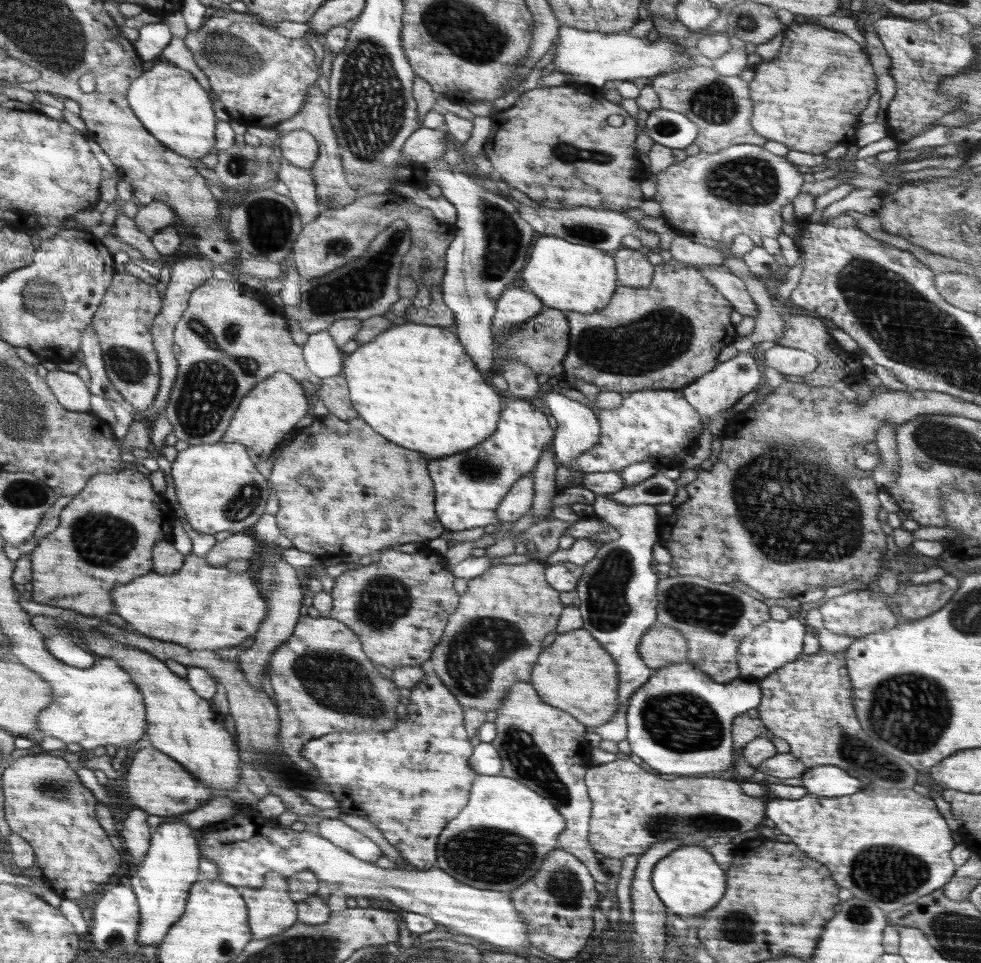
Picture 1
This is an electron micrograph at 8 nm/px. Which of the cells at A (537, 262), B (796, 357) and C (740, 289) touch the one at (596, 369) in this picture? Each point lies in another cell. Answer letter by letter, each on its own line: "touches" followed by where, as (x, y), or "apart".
A: touches (596, 310)
B: apart
C: touches (715, 287)

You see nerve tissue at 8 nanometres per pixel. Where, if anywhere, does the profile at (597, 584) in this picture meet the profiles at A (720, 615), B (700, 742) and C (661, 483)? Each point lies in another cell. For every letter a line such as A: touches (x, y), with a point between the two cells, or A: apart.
A: touches (656, 598)
B: touches (642, 684)
C: touches (626, 503)

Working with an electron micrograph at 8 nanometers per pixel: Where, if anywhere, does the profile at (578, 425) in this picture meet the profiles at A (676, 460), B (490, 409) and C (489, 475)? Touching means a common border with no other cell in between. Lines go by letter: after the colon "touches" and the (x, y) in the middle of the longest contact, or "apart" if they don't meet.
A: touches (595, 445)
B: apart
C: touches (551, 444)

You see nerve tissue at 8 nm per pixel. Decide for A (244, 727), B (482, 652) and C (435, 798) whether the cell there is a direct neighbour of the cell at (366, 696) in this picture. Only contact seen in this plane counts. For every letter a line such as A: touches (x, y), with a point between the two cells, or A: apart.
A: touches (278, 734)
B: apart
C: touches (335, 732)

